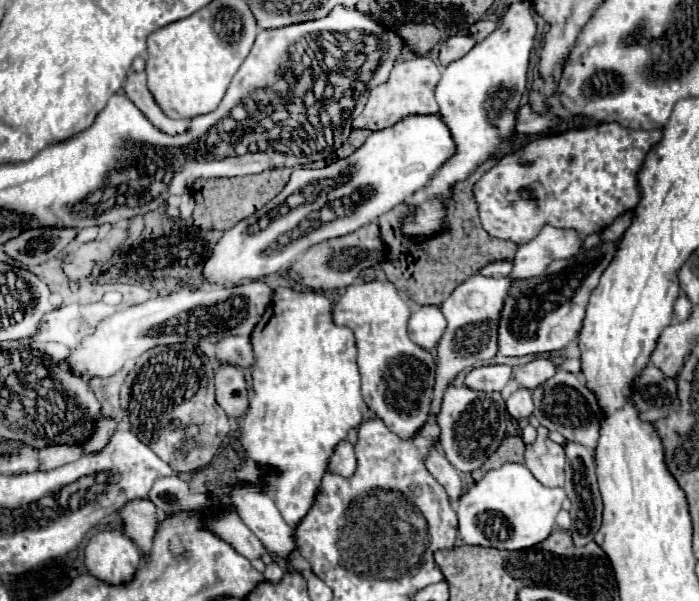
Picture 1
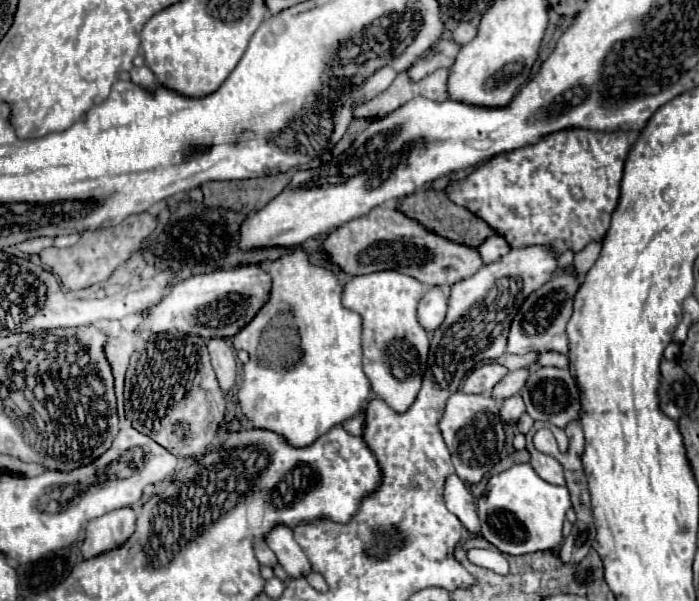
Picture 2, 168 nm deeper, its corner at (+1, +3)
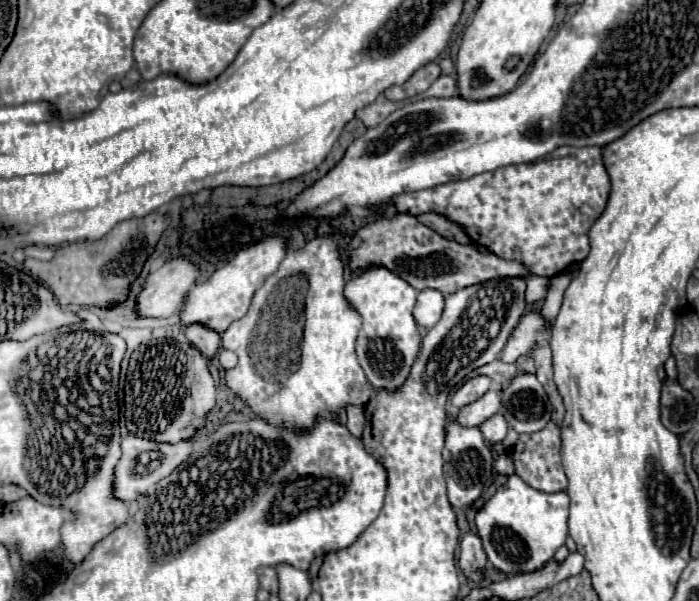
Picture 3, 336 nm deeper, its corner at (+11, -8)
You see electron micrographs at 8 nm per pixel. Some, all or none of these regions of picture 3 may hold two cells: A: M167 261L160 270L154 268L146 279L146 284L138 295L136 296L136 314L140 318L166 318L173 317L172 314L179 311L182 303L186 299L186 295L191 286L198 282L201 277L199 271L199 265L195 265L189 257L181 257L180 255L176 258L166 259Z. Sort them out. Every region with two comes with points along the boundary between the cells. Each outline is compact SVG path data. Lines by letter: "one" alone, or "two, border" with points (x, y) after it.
A: one

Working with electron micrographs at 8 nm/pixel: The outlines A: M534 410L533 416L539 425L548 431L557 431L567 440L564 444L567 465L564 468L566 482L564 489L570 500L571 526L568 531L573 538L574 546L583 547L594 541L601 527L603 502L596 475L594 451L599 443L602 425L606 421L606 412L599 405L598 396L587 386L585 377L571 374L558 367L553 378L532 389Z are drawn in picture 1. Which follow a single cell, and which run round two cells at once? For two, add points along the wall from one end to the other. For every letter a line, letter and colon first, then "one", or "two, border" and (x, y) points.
A: two, border (567, 442), (580, 443), (593, 451)

